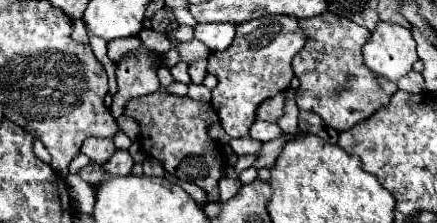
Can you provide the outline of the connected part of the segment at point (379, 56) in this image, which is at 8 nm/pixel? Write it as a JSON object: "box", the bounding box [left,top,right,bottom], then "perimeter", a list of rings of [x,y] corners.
{"box":[362,20,418,82],"perimeter":[[[382,20],[376,24],[376,30],[364,44],[362,52],[364,64],[372,72],[382,74],[392,82],[406,76],[412,70],[412,64],[418,60],[412,30],[402,24]]]}

